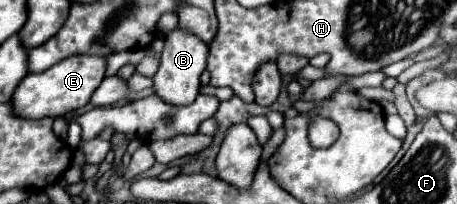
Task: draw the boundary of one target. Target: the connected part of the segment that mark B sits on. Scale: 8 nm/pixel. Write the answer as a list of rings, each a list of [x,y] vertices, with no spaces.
[[[177,27],[165,35],[165,47],[161,51],[161,65],[159,71],[153,77],[153,87],[155,93],[165,99],[167,103],[173,105],[189,105],[195,101],[199,93],[199,77],[207,67],[207,57],[209,57],[209,45],[199,39],[197,35],[189,35],[189,31]]]

